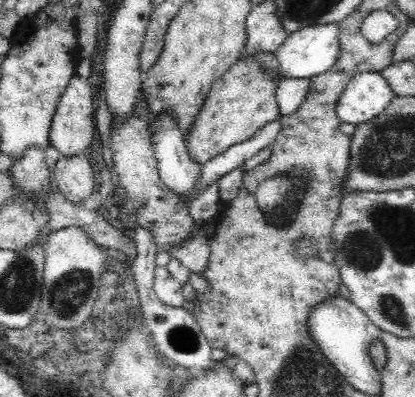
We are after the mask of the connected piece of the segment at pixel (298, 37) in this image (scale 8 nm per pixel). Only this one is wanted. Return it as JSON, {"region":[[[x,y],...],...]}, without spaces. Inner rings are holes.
{"region":[[[329,22],[328,24],[303,25],[295,33],[289,34],[284,42],[276,51],[276,56],[279,62],[279,74],[281,77],[289,79],[311,79],[325,73],[335,63],[339,51],[339,28],[337,24]]]}

